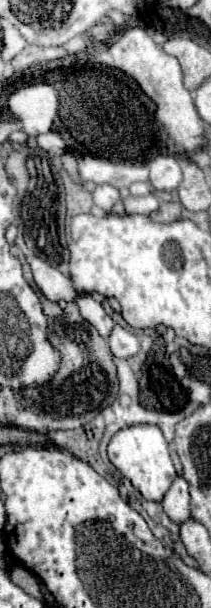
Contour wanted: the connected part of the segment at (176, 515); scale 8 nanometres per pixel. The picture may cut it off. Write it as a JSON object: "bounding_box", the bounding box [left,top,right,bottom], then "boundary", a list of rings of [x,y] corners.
{"bounding_box":[163,475,189,523],"boundary":[[[177,475],[171,489],[165,493],[163,497],[163,509],[165,513],[175,521],[175,523],[183,523],[189,519],[189,485],[187,481]]]}

